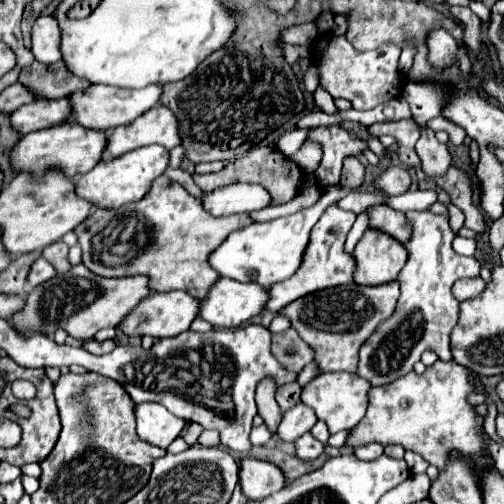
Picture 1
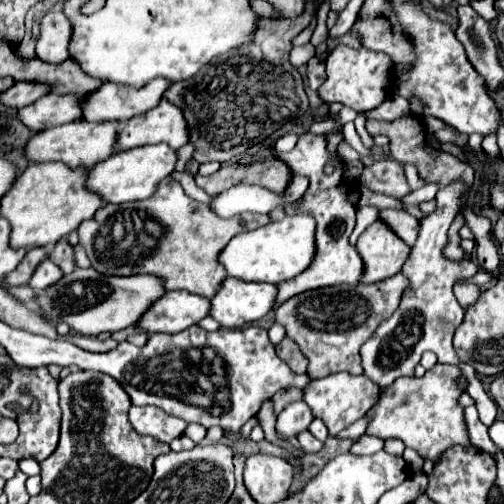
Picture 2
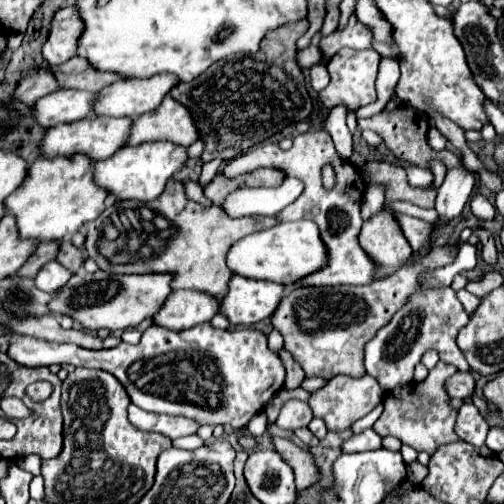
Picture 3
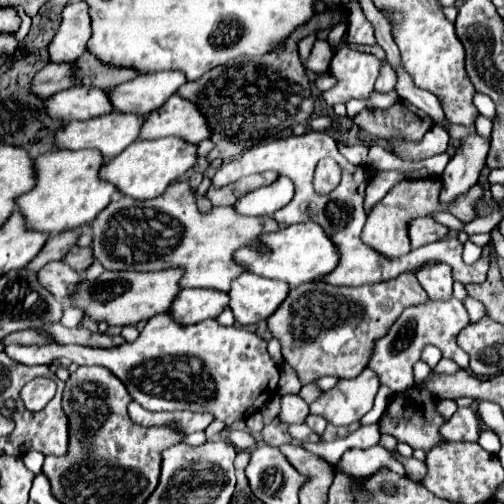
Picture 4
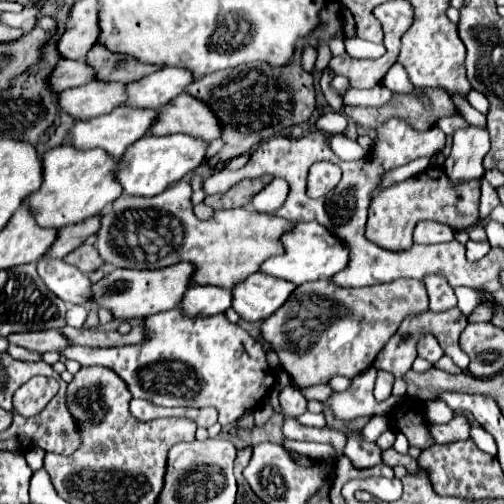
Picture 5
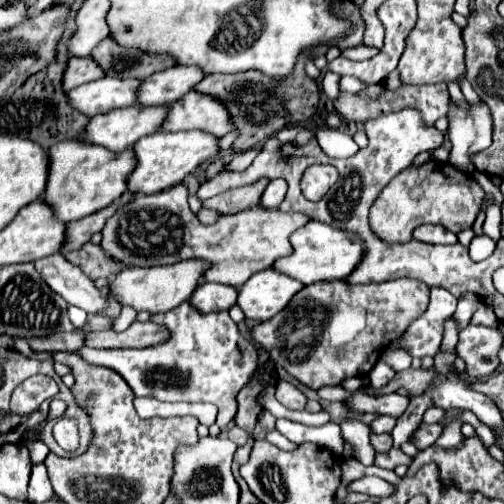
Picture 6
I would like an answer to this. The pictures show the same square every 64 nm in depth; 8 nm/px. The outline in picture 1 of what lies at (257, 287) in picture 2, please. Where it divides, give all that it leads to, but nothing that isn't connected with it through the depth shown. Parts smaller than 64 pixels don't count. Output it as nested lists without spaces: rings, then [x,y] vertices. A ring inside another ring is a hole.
[[[218,278],[216,284],[206,294],[206,298],[200,300],[198,318],[210,322],[214,328],[238,328],[240,324],[244,324],[252,316],[260,314],[264,310],[266,300],[268,300],[266,288],[262,288],[260,284],[252,284],[252,282],[242,284],[242,282],[236,282],[230,278]]]

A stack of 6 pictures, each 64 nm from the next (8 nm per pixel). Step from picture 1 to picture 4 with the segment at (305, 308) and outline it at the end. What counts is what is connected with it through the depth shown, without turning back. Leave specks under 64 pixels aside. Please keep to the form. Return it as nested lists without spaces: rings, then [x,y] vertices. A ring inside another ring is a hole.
[[[416,272],[360,288],[304,282],[288,292],[284,304],[268,318],[268,328],[272,336],[280,338],[284,360],[298,372],[302,384],[320,376],[356,378],[366,368],[374,342],[388,332],[402,310],[426,300],[426,290],[416,280]]]

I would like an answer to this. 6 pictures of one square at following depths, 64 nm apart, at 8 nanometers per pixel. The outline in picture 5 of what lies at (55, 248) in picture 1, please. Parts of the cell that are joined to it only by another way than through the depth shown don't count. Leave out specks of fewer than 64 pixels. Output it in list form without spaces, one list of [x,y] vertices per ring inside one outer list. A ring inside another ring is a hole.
[[[82,244],[82,246],[80,246],[80,248],[76,248],[74,252],[70,252],[64,260],[66,260],[68,264],[72,264],[72,266],[80,268],[80,272],[84,272],[84,274],[94,272],[96,268],[100,268],[100,266],[104,264],[104,262],[102,262],[102,258],[98,256],[96,248],[94,248],[94,246],[90,246],[90,244]]]

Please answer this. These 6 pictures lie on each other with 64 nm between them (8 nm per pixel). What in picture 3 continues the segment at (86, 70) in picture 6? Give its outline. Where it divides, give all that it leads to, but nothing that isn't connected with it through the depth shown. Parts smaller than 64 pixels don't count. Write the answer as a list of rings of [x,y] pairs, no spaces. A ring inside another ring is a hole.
[[[38,70],[20,80],[14,92],[14,100],[20,100],[22,104],[34,104],[38,98],[56,90],[58,90],[58,82],[54,80],[54,76],[48,70]]]

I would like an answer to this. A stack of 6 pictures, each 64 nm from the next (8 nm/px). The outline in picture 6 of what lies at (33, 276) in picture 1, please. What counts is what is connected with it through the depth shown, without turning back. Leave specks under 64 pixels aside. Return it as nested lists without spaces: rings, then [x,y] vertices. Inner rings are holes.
[[[46,256],[34,264],[44,282],[68,304],[86,312],[100,312],[106,306],[108,298],[94,286],[92,280],[88,280],[88,276],[84,276],[80,268],[70,264],[64,256]]]

